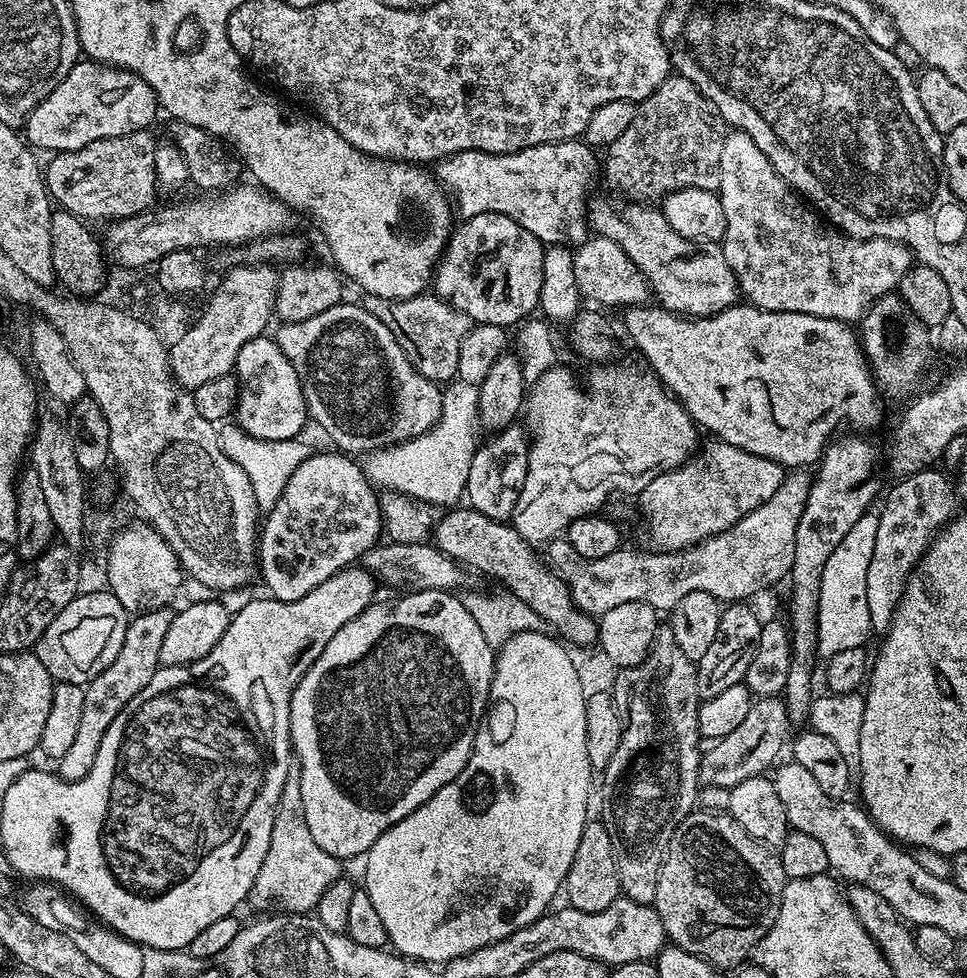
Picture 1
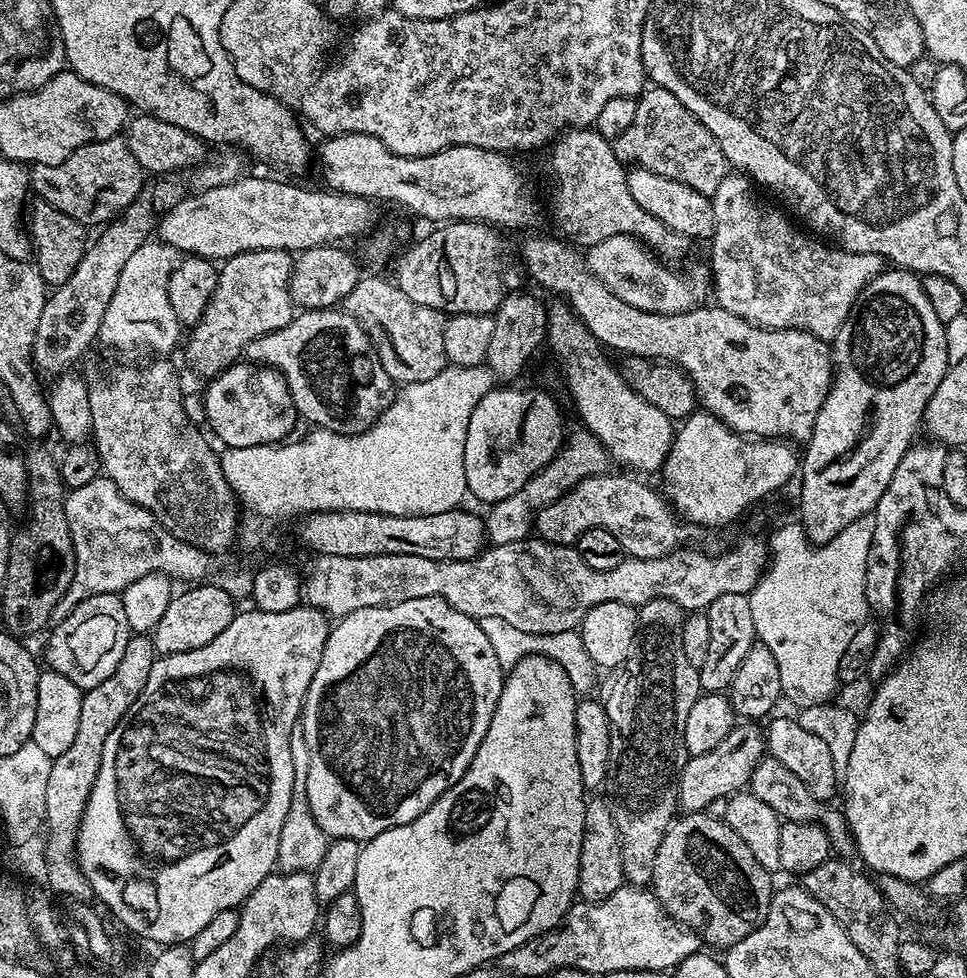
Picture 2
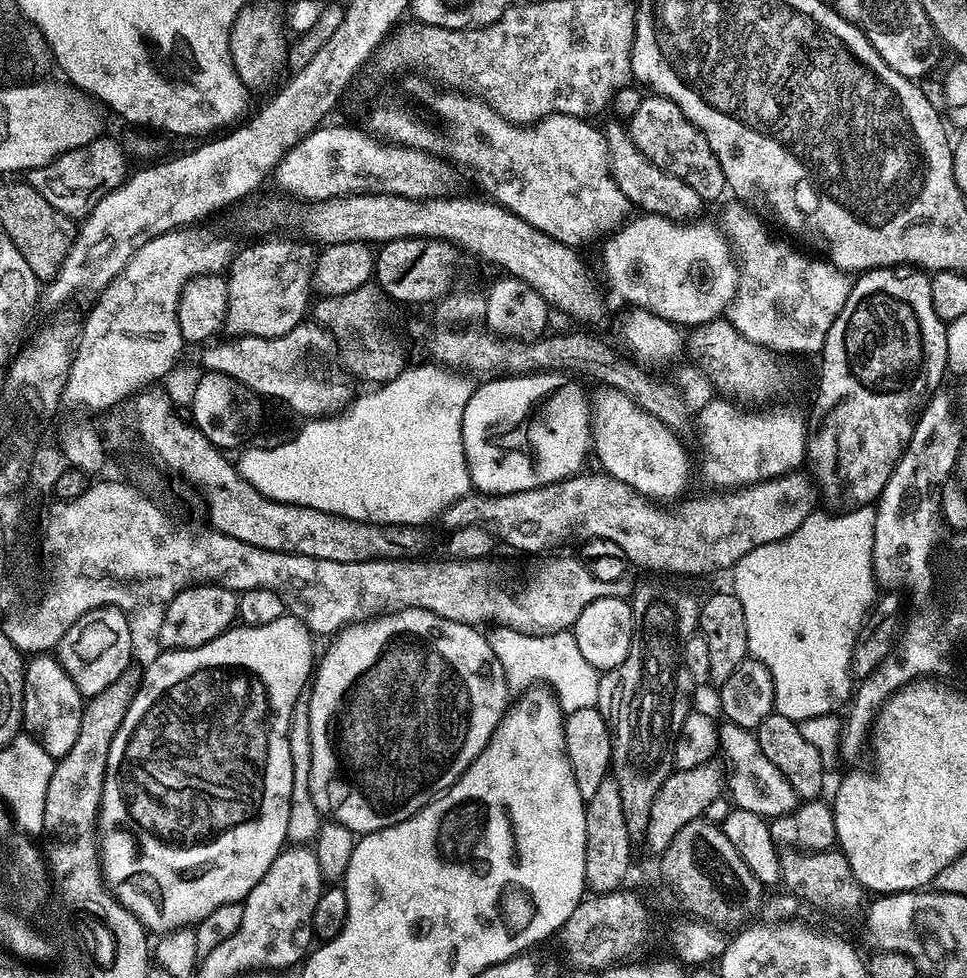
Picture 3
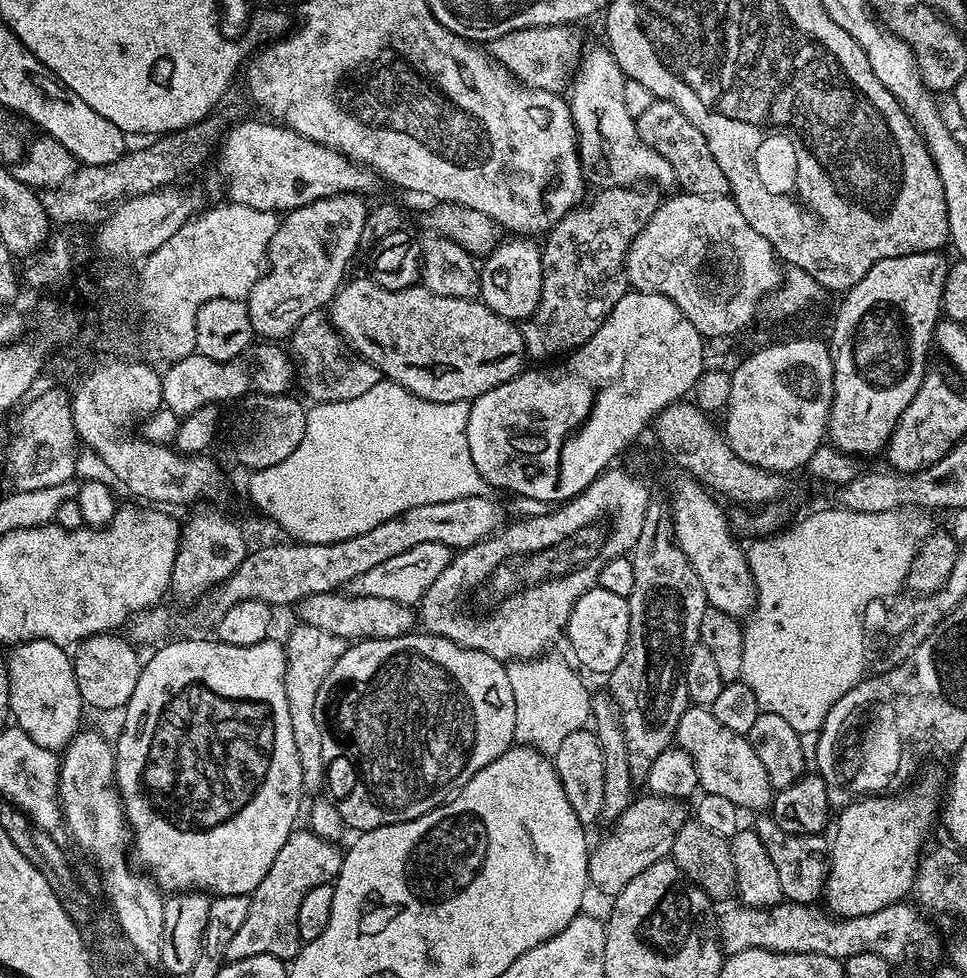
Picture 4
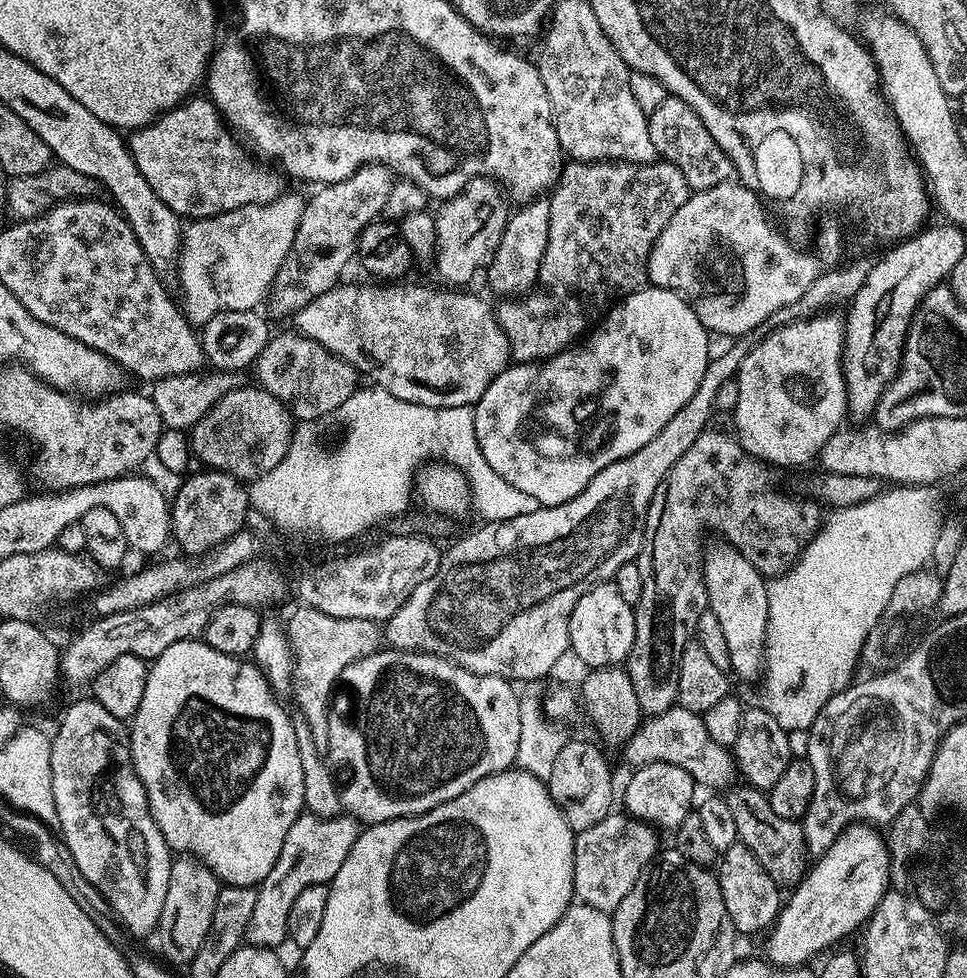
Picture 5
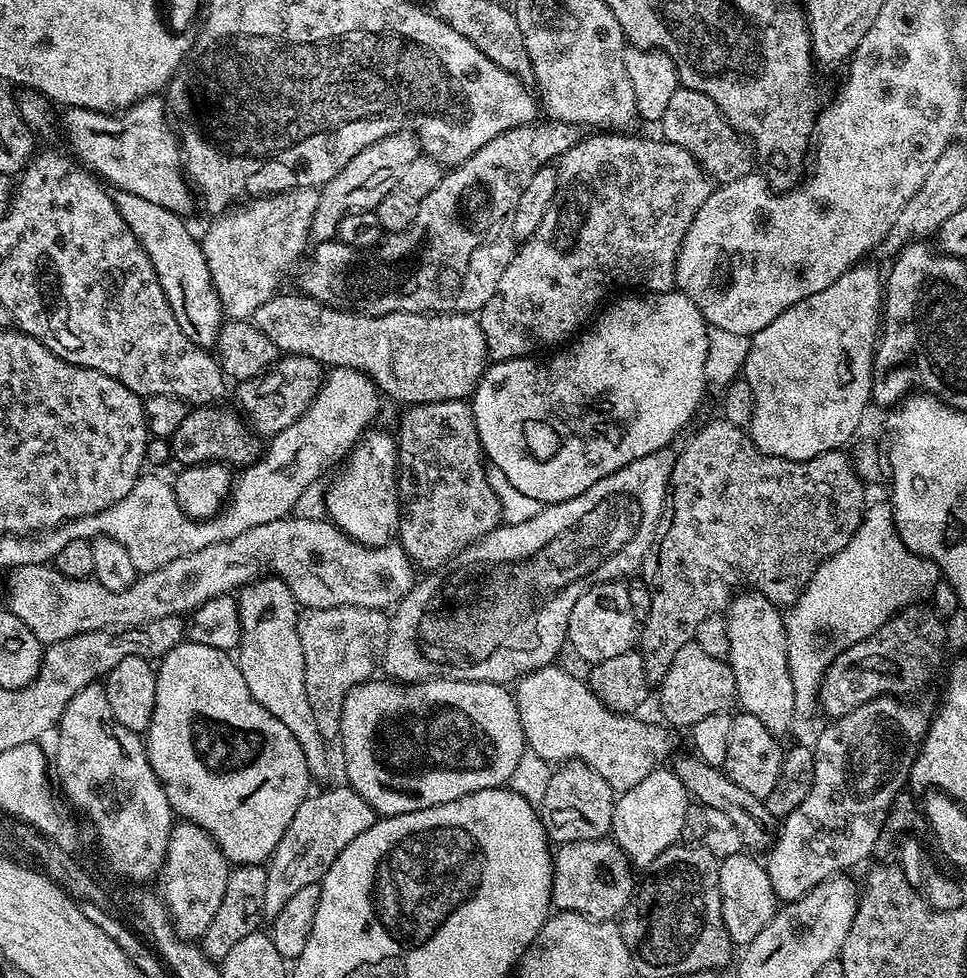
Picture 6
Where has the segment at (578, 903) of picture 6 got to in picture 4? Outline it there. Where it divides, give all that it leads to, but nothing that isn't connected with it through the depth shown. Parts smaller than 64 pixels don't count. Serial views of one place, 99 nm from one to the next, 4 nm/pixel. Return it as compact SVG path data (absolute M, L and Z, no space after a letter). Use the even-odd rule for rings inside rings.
M644 794L644 797L633 799L632 804L625 810L620 819L611 825L612 828L600 841L591 845L588 853L588 879L593 889L605 892L608 898L615 897L617 892L623 890L630 878L638 878L642 870L654 866L654 862L671 857L674 838L678 838L678 830L682 830L684 821L689 819L690 812L684 809L685 805L670 796L653 796Z

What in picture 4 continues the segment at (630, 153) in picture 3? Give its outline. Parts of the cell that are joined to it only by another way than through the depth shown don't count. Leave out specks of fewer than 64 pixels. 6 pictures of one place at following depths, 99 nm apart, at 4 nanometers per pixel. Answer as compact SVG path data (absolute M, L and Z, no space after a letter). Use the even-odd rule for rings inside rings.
M607 47L592 48L583 53L579 65L574 73L574 79L570 84L570 93L567 97L568 109L572 111L572 119L576 121L576 135L578 137L578 148L581 153L592 152L594 159L600 163L600 168L609 176L611 183L616 186L636 186L641 182L647 182L661 189L673 187L676 184L674 166L658 154L658 150L650 150L640 140L636 129L636 117L626 110L626 102L622 99L624 94L625 75L618 66L618 62L608 51Z

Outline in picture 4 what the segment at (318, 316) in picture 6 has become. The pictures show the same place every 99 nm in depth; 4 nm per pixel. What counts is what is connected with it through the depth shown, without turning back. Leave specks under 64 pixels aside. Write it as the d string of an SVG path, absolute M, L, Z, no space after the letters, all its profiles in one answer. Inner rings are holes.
M349 279L332 298L330 305L331 324L356 355L372 363L384 378L394 381L395 384L400 384L416 396L434 402L462 402L463 400L471 402L477 396L486 394L486 390L494 390L494 386L502 386L502 382L512 380L525 371L526 351L523 331L513 321L494 314L494 310L487 308L483 300L479 298L468 299L466 297L442 297L440 294L434 294L430 289L423 286L417 286L417 288L383 288L382 285L375 284L372 280L351 280Z

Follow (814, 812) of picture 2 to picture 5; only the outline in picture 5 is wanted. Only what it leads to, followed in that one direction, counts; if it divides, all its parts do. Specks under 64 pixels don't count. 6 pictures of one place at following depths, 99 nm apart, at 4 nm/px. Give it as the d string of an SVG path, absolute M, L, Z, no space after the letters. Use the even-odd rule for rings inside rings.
M679 706L667 708L657 716L647 717L637 732L622 745L622 752L625 762L632 764L633 769L650 762L670 762L670 766L682 766L682 770L686 770L701 789L708 788L704 790L727 789L733 783L731 780L738 776L731 751L714 742L710 734L706 734L703 715Z

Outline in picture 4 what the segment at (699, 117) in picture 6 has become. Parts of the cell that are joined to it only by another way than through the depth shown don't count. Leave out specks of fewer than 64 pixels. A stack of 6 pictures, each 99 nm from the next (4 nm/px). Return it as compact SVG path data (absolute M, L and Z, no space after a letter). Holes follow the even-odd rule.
M653 99L651 106L636 117L636 129L640 135L640 140L650 150L658 150L670 166L674 166L676 184L685 192L694 194L706 194L707 196L729 195L726 174L722 174L722 166L718 166L714 154L710 154L710 146L706 146L706 138L702 138L702 130L678 110L665 100Z

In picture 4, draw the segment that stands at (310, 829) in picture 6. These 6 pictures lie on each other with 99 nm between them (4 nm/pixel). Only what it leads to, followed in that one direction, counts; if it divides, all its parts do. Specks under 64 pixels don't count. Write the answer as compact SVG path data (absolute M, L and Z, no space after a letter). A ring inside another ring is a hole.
M294 830L290 838L286 838L286 846L278 850L278 858L274 858L274 866L258 882L258 886L250 894L250 914L246 914L246 922L238 929L238 934L230 938L224 951L225 961L231 962L250 958L258 954L270 954L285 962L300 951L302 941L298 934L298 906L302 906L302 898L314 890L314 886L322 886L335 881L340 873L342 852L333 841L318 838L310 830Z

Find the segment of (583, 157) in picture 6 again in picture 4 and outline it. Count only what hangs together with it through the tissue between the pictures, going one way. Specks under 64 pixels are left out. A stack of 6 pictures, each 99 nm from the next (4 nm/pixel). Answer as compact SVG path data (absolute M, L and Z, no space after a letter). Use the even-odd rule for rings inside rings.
M652 186L607 187L547 229L548 241L542 244L542 298L532 317L522 324L524 348L531 359L536 359L533 361L548 362L583 346L614 310L618 298L630 290L624 269L628 251L636 235L650 222L662 196Z

